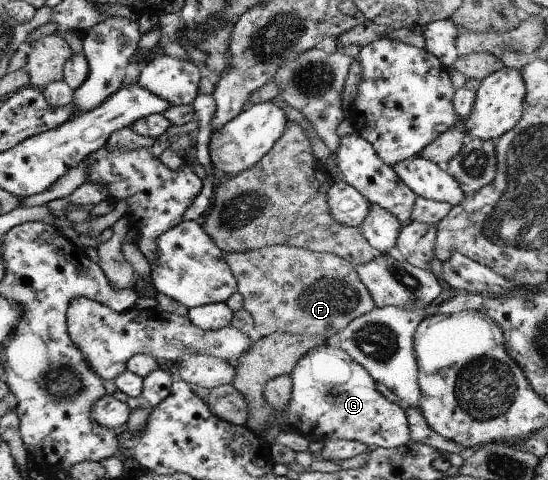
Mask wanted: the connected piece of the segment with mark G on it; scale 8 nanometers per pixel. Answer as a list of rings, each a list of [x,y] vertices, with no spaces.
[[[326,343],[308,350],[296,360],[289,374],[292,381],[290,398],[284,412],[274,412],[276,424],[264,428],[260,435],[270,445],[278,432],[295,431],[308,441],[326,439],[358,441],[368,448],[398,448],[410,441],[405,412],[396,403],[388,402],[376,390],[377,383],[361,364],[352,360],[340,347]]]

